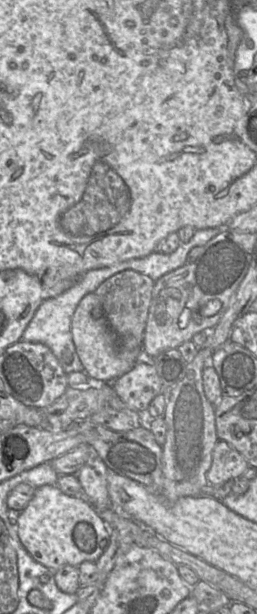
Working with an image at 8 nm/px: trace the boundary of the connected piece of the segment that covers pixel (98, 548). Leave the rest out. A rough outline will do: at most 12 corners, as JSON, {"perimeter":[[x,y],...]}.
{"perimeter":[[36,488],[18,536],[57,571],[96,562],[110,529],[85,497]]}

